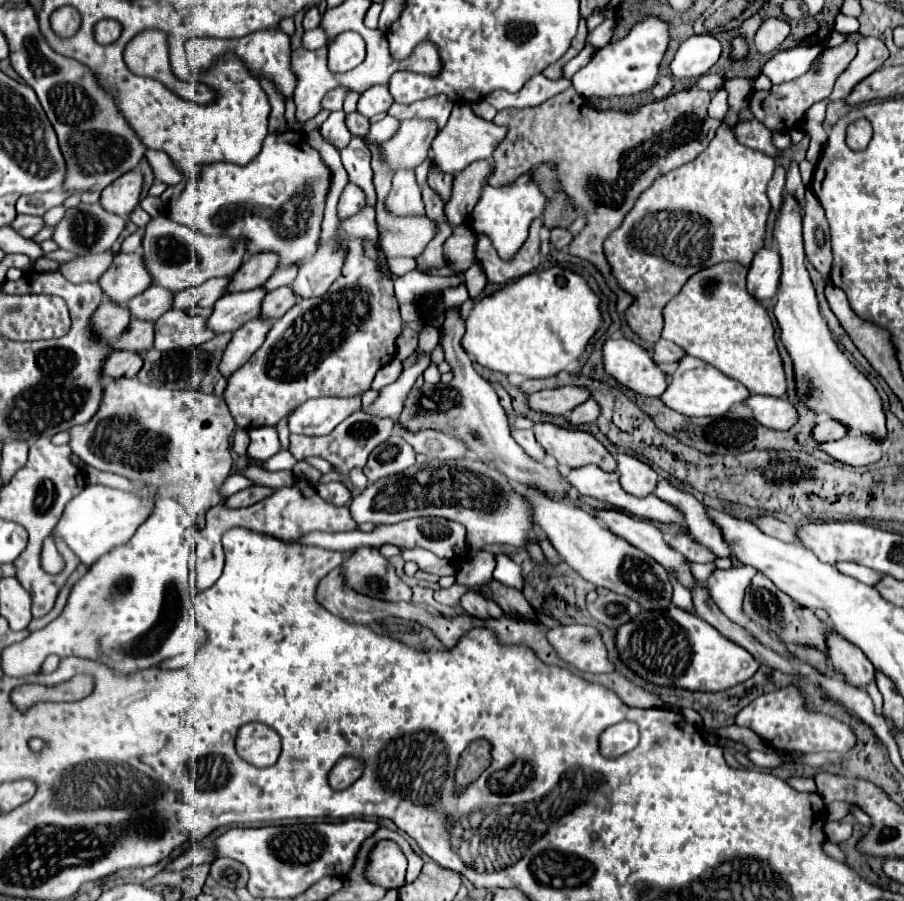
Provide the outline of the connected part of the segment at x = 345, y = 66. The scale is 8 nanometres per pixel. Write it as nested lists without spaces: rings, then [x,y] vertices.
[[[342,32],[334,38],[334,48],[330,48],[330,70],[332,72],[348,72],[364,60],[366,46],[362,36],[356,32]]]

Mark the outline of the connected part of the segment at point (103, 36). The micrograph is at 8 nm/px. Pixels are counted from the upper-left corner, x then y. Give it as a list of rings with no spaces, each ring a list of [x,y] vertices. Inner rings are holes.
[[[110,18],[96,22],[94,26],[94,38],[99,44],[110,44],[117,40],[121,34],[122,26]]]

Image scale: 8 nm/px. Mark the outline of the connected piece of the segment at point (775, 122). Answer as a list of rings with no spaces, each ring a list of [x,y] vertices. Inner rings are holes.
[[[852,34],[850,40],[846,40],[846,44],[840,44],[840,46],[836,46],[836,48],[824,50],[818,68],[812,66],[810,72],[806,72],[806,74],[800,76],[798,80],[792,80],[792,82],[774,86],[770,92],[760,94],[760,96],[754,96],[754,98],[750,100],[750,108],[752,108],[754,116],[756,116],[766,128],[770,128],[770,130],[780,130],[782,126],[784,126],[782,130],[786,130],[786,128],[790,128],[790,126],[800,124],[802,116],[806,114],[806,110],[808,110],[812,104],[816,104],[816,102],[824,100],[826,96],[830,96],[836,78],[844,72],[844,68],[846,68],[846,66],[850,64],[850,60],[856,56],[856,40],[858,40],[858,34]],[[784,116],[786,116],[786,120],[782,120]],[[788,116],[790,116],[790,120],[788,120]]]

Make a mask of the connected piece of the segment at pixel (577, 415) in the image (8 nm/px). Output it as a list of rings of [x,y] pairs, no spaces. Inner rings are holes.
[[[586,400],[584,404],[576,406],[568,416],[566,420],[574,426],[580,426],[580,424],[588,424],[588,422],[594,422],[598,416],[598,404],[594,400]]]

